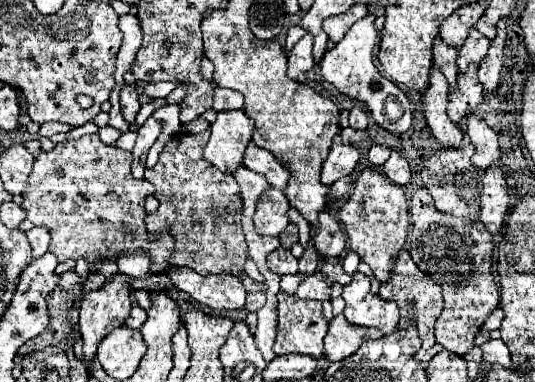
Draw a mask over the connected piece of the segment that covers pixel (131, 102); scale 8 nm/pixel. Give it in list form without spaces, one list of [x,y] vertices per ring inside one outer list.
[[[128,83],[122,85],[122,91],[120,91],[120,105],[122,105],[122,113],[124,113],[126,121],[132,123],[132,121],[136,119],[138,109],[140,109],[138,93],[136,93],[136,87],[134,87],[134,85],[128,85]]]

